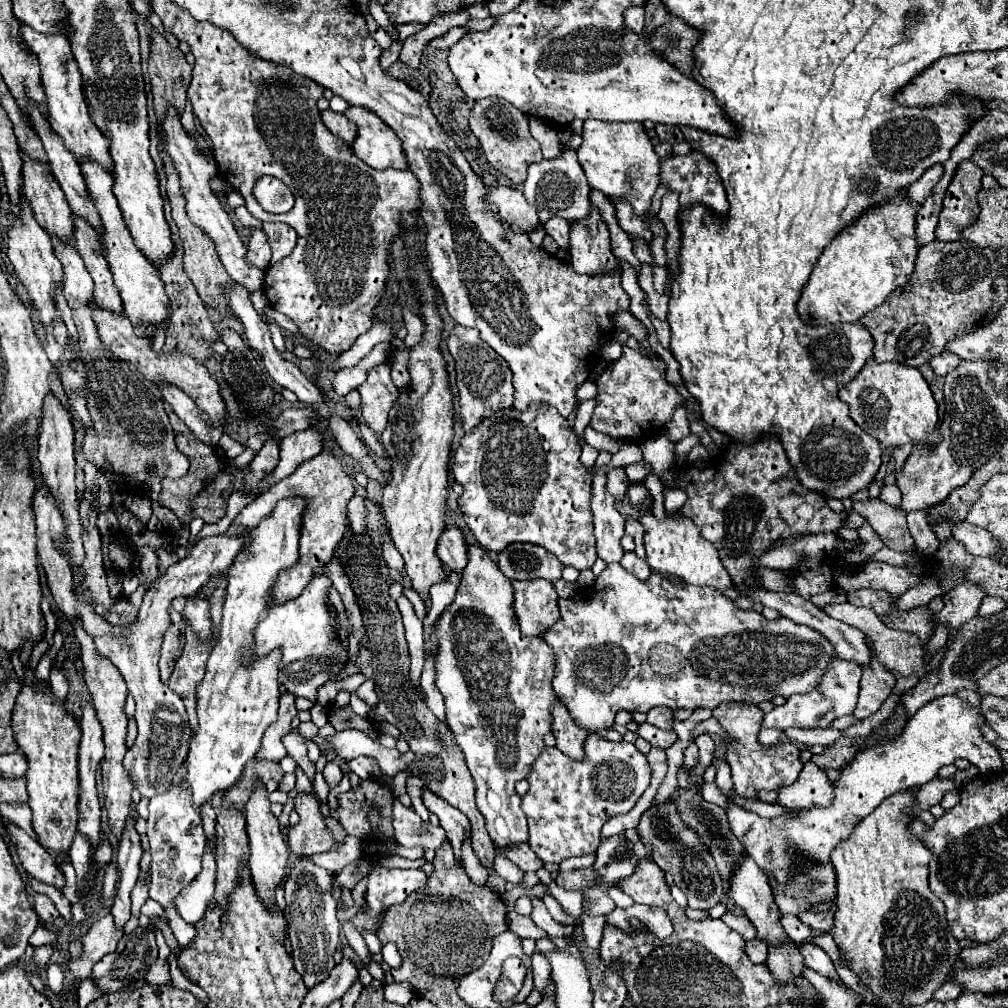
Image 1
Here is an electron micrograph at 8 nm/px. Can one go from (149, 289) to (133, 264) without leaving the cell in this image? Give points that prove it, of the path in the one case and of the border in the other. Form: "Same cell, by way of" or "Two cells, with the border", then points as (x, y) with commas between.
Same cell, by way of (137, 281)

